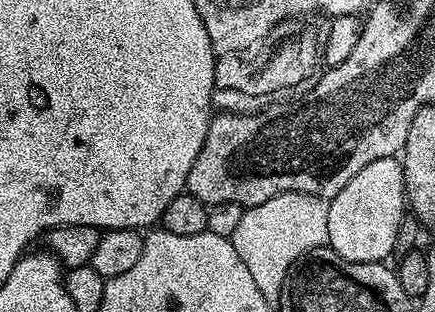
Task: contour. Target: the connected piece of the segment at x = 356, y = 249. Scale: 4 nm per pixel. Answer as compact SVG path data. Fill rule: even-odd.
M394 156L369 163L338 192L337 196L330 198L328 205L328 248L331 248L335 254L341 255L343 259L348 259L349 262L381 263L388 260L387 257L394 254L401 219L407 213L406 185L402 162Z

